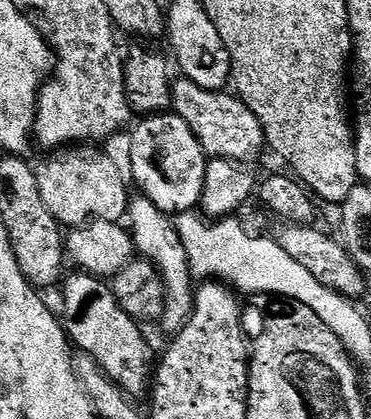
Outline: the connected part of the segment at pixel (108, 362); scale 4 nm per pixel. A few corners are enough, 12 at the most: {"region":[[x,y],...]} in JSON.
{"region":[[70,273],[63,325],[126,394],[155,354],[138,319],[95,274]]}

